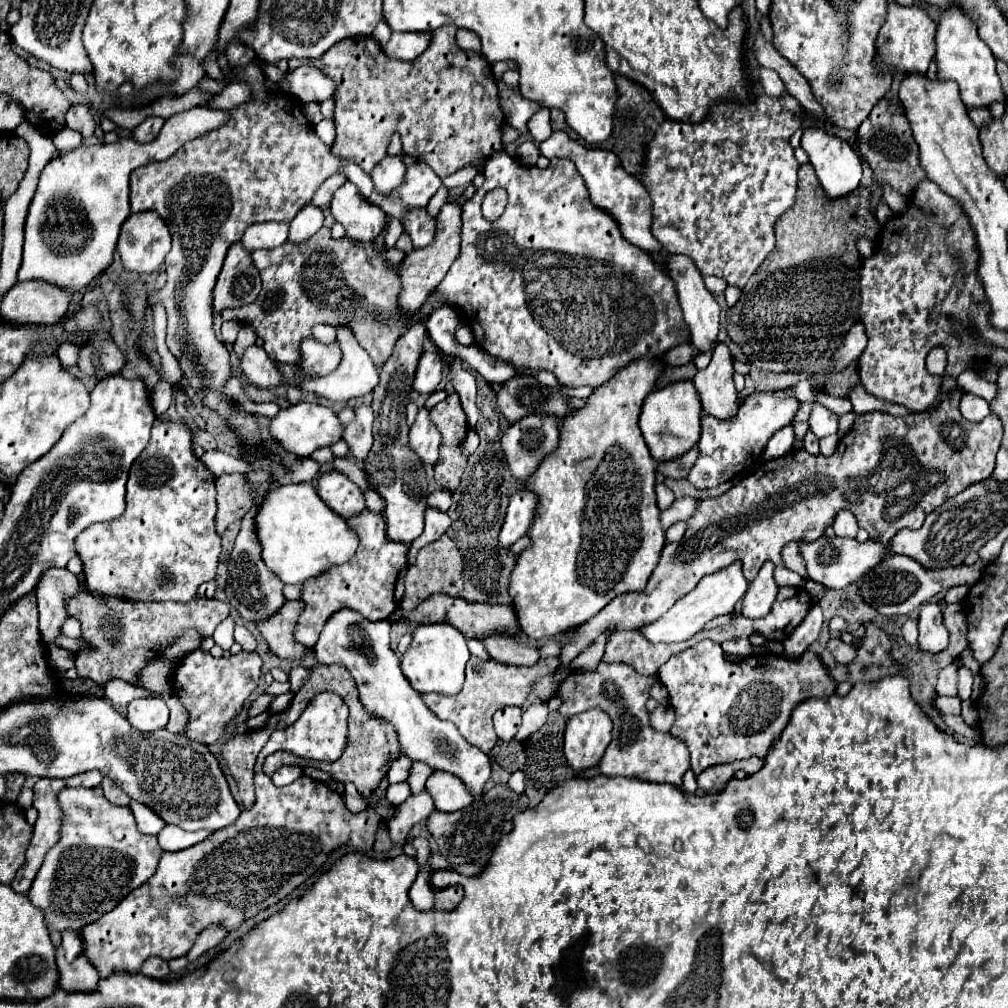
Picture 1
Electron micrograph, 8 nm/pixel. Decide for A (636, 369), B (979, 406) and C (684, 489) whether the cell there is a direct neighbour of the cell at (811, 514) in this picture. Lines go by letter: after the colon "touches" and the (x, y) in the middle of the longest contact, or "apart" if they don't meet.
A: touches (630, 592)
B: touches (966, 418)
C: touches (719, 494)

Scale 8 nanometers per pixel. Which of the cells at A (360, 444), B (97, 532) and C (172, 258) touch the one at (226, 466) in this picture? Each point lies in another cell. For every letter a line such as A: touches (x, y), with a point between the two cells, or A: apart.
A: apart
B: touches (207, 467)
C: touches (250, 465)

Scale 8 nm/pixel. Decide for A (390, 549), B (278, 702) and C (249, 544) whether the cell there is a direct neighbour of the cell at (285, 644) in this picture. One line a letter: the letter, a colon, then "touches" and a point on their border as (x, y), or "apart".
A: touches (295, 624)
B: apart
C: touches (271, 614)

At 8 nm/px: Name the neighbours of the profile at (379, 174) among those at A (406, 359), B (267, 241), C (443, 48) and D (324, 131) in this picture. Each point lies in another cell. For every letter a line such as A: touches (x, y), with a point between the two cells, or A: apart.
A: apart
B: apart
C: touches (377, 162)
D: apart

